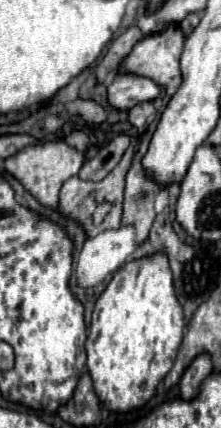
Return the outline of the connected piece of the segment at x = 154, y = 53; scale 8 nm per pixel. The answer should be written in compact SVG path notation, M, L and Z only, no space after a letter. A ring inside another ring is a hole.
M170 23L164 31L146 35L136 43L132 53L124 59L120 71L150 77L160 87L178 89L182 83L180 55L184 47L184 33L180 25Z

